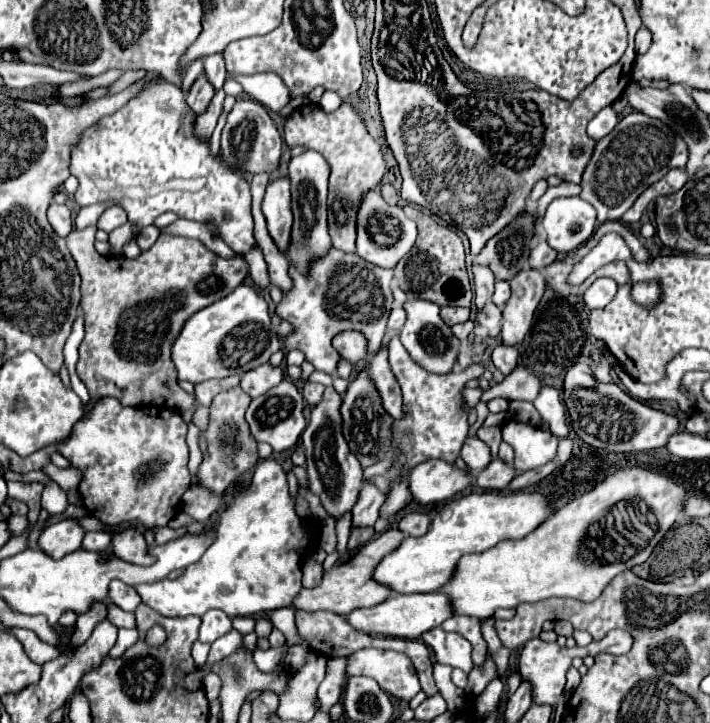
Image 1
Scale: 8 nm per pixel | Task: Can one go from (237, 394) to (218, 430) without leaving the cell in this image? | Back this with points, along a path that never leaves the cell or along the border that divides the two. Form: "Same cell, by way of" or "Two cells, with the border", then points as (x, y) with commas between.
Same cell, by way of (225, 413)

